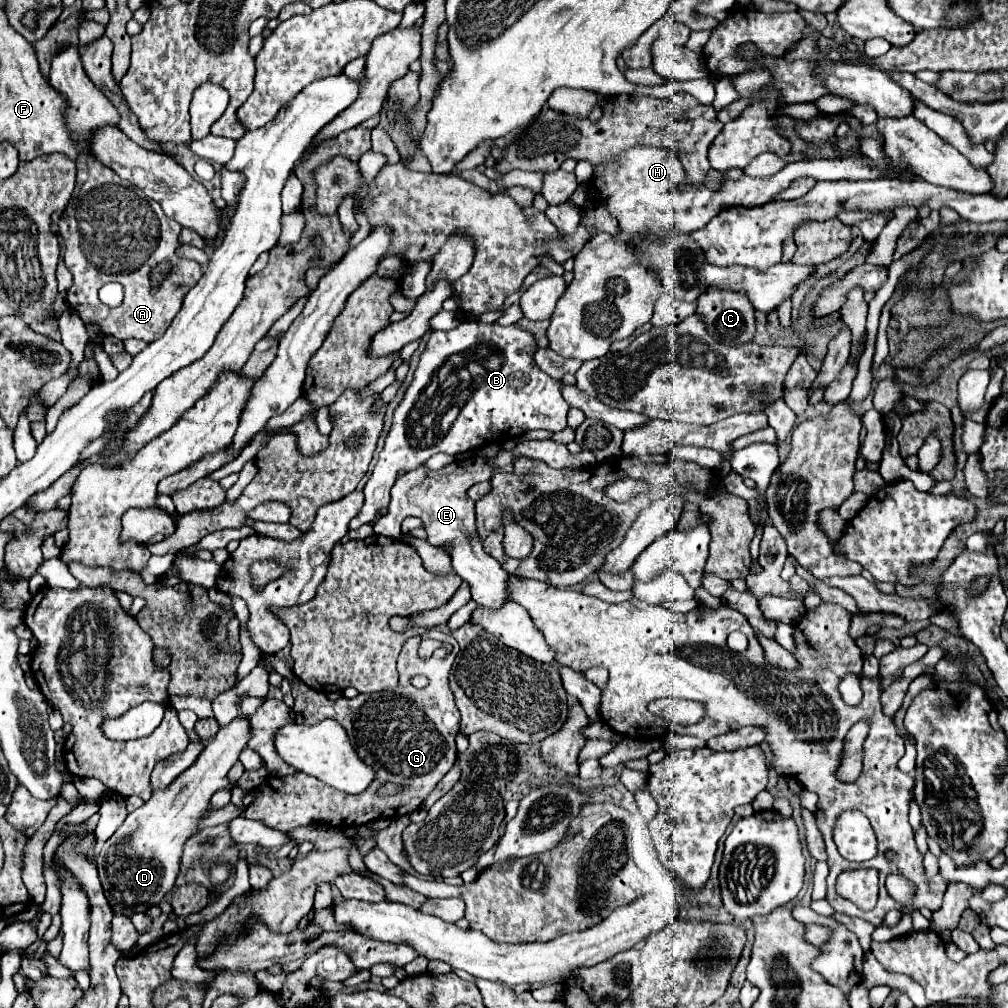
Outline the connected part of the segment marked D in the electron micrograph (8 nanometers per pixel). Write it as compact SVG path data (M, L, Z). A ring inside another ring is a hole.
M239 714L231 724L219 728L217 736L207 742L191 768L187 768L169 788L153 792L153 796L141 808L131 812L121 828L101 846L97 854L97 872L105 898L115 914L133 916L135 912L145 912L147 908L157 906L175 886L179 858L187 838L205 826L219 826L239 816L239 808L227 806L201 820L209 810L211 796L221 788L233 786L227 772L237 762L249 740L251 722L247 716Z

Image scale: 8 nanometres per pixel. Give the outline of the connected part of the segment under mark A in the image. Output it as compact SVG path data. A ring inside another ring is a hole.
M83 152L77 160L73 198L59 218L59 234L67 246L65 266L73 276L73 286L67 290L69 308L75 310L83 322L95 322L103 334L111 334L119 340L157 340L179 312L185 292L201 278L201 266L197 262L175 256L179 232L181 224L169 220L157 202L151 202L141 190ZM161 262L173 266L155 288L151 272ZM107 282L119 282L123 286L125 298L117 308L109 308L97 298L99 288ZM177 282L183 282L183 288L177 290Z

